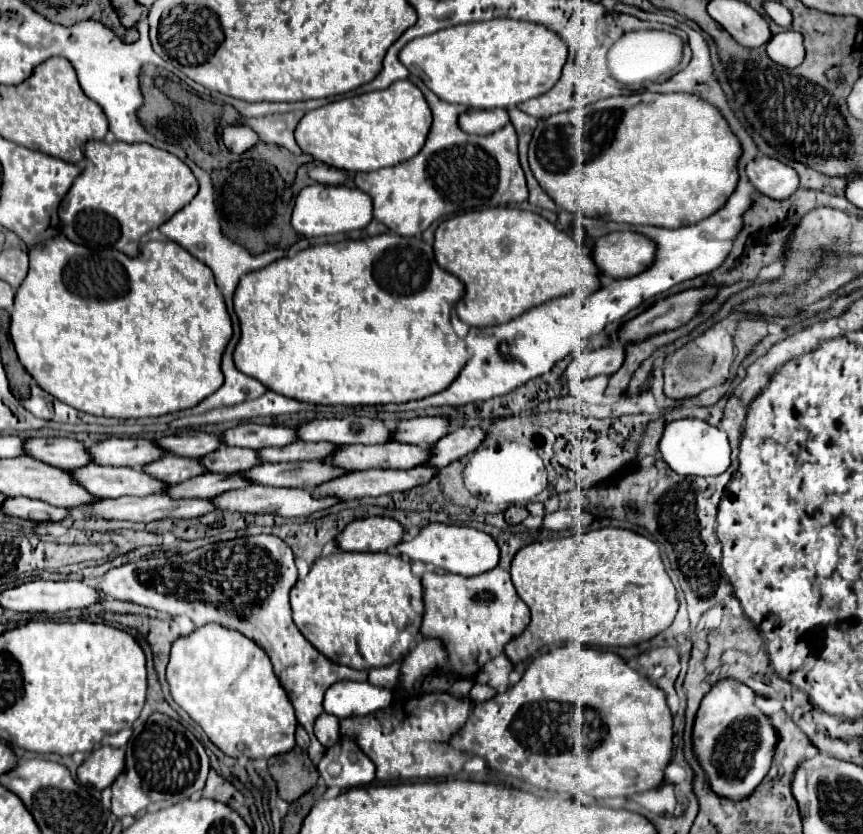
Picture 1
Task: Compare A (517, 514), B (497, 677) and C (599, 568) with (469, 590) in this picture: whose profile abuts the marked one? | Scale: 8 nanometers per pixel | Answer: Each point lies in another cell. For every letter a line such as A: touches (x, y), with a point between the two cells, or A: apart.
A: apart
B: touches (486, 663)
C: touches (527, 607)

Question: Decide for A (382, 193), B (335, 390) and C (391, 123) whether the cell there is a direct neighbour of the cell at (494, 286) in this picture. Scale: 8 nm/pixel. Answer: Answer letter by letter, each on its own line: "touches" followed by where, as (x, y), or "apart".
A: touches (480, 209)
B: touches (449, 273)
C: apart

